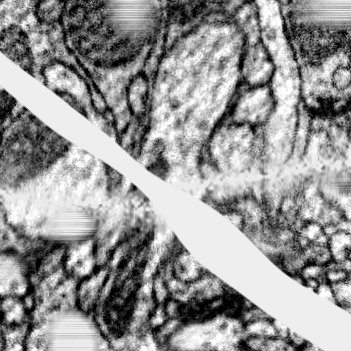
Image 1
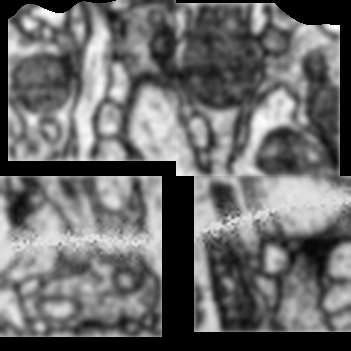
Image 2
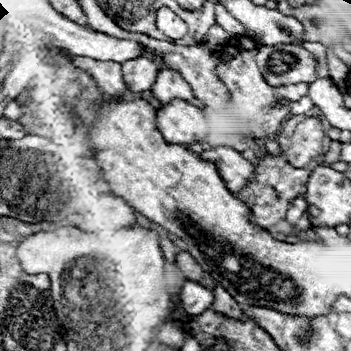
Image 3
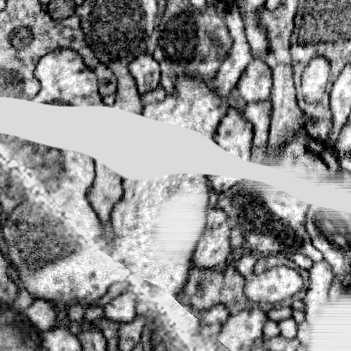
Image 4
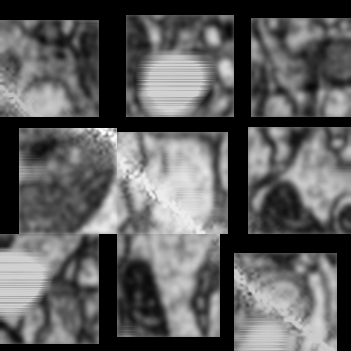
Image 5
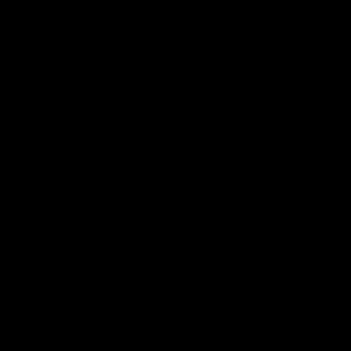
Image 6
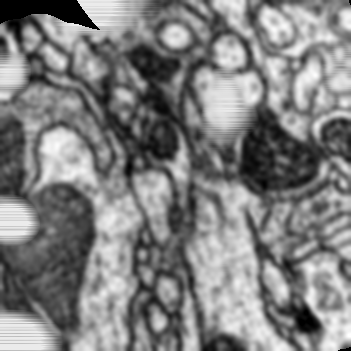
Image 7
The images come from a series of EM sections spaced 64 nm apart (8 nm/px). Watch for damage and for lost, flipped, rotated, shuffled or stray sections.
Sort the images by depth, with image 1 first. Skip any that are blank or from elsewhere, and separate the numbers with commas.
1, 2, 3, 4, 5, 7

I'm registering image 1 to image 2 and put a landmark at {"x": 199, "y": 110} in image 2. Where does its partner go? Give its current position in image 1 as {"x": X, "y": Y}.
{"x": 136, "y": 63}

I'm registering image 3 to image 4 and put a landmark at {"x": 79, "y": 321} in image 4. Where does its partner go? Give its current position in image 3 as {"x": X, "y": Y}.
{"x": 189, "y": 343}

